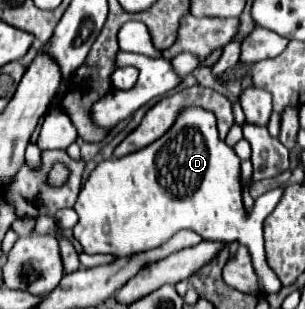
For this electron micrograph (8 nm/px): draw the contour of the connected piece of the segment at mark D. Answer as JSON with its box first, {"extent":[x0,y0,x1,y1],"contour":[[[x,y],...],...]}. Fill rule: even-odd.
{"extent":[73,108,283,293],"contour":[[[187,108],[181,112],[181,116],[177,118],[175,126],[167,132],[167,136],[159,138],[157,142],[149,144],[147,148],[139,150],[139,152],[133,152],[133,154],[127,154],[123,158],[111,158],[111,160],[103,160],[97,164],[97,168],[91,172],[91,176],[87,178],[85,186],[81,188],[79,192],[79,198],[75,202],[75,212],[79,214],[79,222],[77,226],[73,228],[73,236],[75,240],[83,246],[83,252],[87,254],[113,254],[113,256],[125,256],[125,254],[139,254],[143,250],[151,250],[155,246],[161,246],[165,244],[173,234],[177,234],[179,230],[183,228],[189,228],[189,230],[195,230],[197,234],[201,234],[205,240],[221,240],[221,242],[239,242],[239,244],[245,244],[249,248],[249,254],[251,254],[251,260],[253,260],[253,268],[255,268],[255,274],[257,274],[259,286],[262,291],[266,293],[278,292],[282,285],[276,274],[267,266],[267,260],[265,260],[265,250],[263,250],[263,220],[265,216],[277,206],[283,190],[281,188],[275,188],[273,194],[267,192],[263,196],[259,196],[251,208],[251,212],[245,210],[245,204],[243,204],[243,196],[241,196],[241,168],[239,168],[241,160],[235,156],[233,148],[229,148],[225,142],[219,140],[219,134],[217,134],[217,126],[215,126],[215,116],[203,108]]]}

